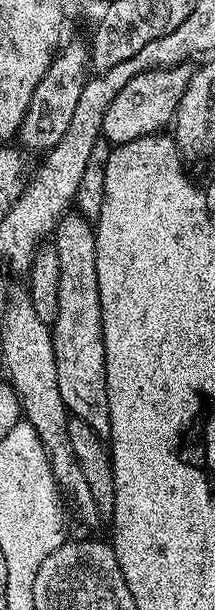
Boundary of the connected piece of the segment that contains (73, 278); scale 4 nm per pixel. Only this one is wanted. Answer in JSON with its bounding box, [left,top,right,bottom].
[52,212,110,436]

